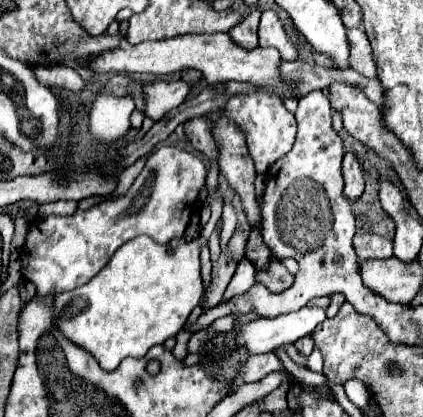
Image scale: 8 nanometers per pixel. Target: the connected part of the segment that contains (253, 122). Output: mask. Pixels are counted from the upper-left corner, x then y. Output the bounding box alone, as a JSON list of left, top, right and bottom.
[226,93,296,173]

